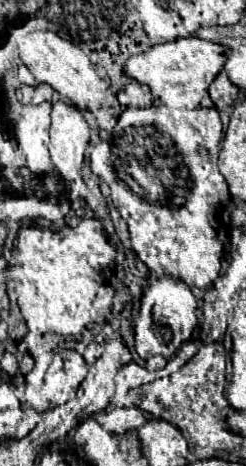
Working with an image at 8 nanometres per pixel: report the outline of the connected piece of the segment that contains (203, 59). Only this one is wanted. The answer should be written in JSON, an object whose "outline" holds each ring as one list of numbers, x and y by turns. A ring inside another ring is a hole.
{"outline":[[193,35,181,37,171,43,159,43,143,51,139,57,131,57,121,65,121,71,129,75,133,81,141,85,149,85,155,99,159,99,163,105,177,105,185,109,195,109,201,101,201,97,207,93,209,83,215,79,215,75,221,71,223,45,215,45,211,41,201,41]]}

